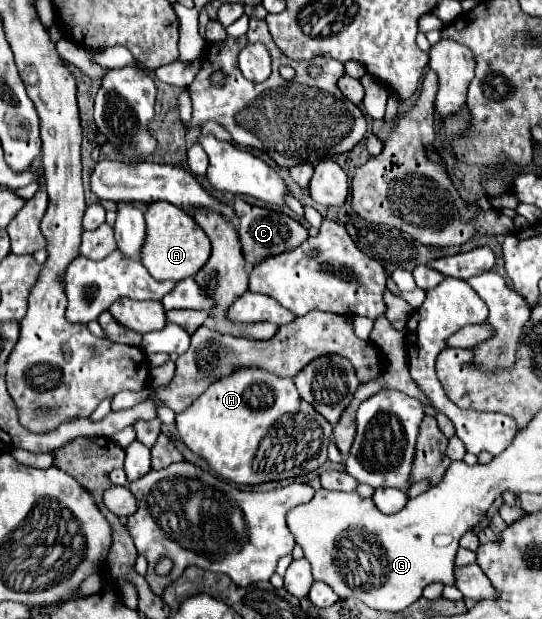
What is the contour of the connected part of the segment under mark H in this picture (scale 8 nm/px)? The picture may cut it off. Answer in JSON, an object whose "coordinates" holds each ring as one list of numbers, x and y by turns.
{"coordinates":[[239,367,231,375,213,381,191,407,177,415,175,423,179,437,193,453,203,457,219,477,241,485,299,477,319,469,327,461,327,445,331,439,331,425,299,397,293,379,277,377,259,367]]}

